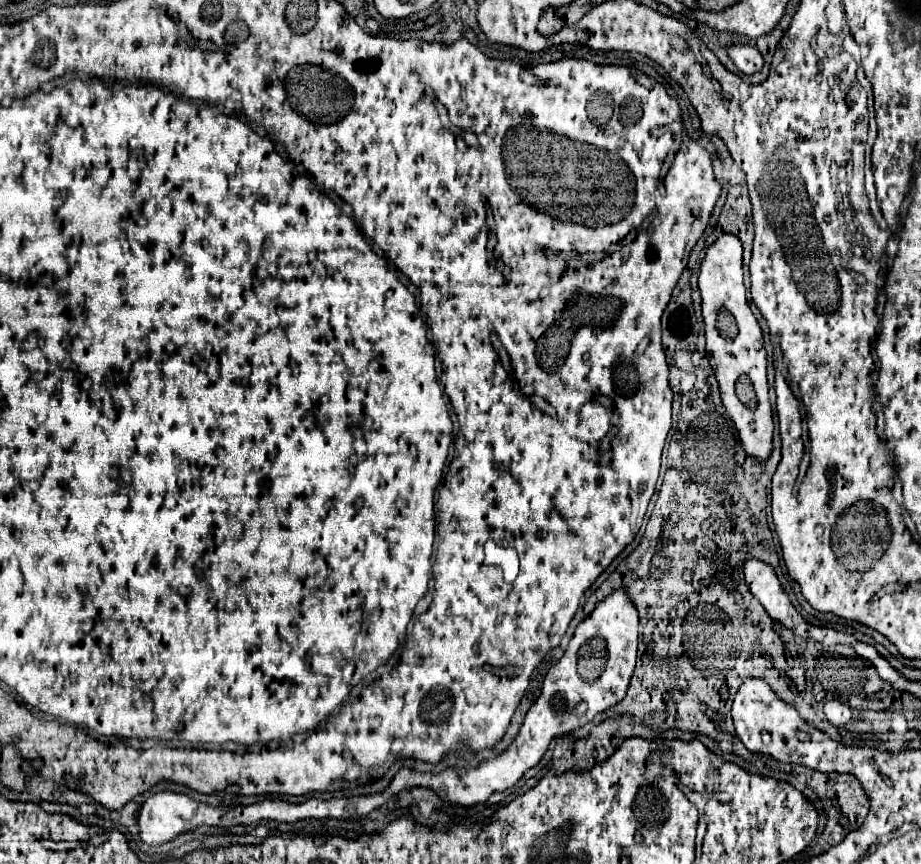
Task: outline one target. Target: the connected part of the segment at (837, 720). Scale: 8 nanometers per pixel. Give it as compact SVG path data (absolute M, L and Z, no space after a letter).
M827 701L823 711L825 711L825 717L829 719L829 723L833 723L835 727L841 727L851 719L851 709L839 701Z

